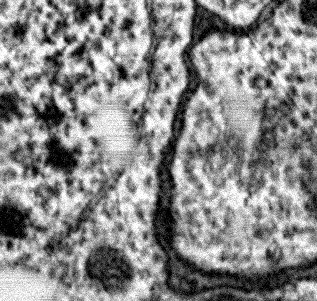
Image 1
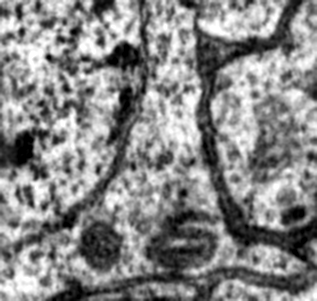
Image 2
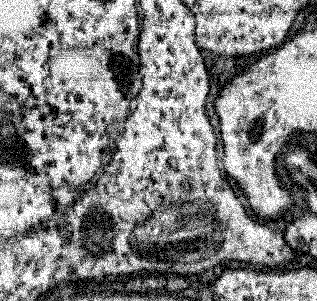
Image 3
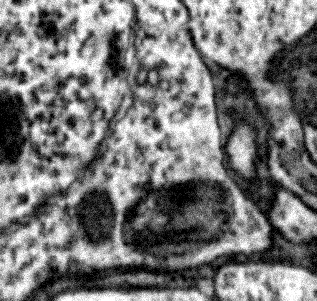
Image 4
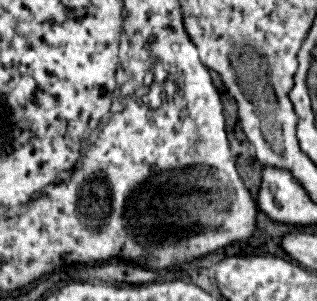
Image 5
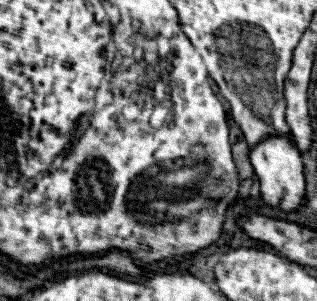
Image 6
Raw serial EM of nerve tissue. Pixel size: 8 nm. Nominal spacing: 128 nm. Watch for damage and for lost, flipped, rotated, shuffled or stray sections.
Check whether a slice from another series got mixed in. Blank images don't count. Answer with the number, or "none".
none

